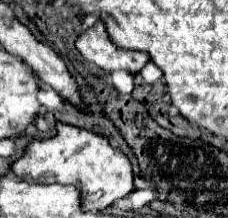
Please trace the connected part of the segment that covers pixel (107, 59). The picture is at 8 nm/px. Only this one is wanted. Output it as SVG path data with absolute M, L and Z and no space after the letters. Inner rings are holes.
M96 21L90 29L80 33L80 37L76 39L76 49L88 63L94 63L108 73L112 73L116 69L126 69L130 73L138 73L150 61L148 53L116 47L110 41L102 21Z

